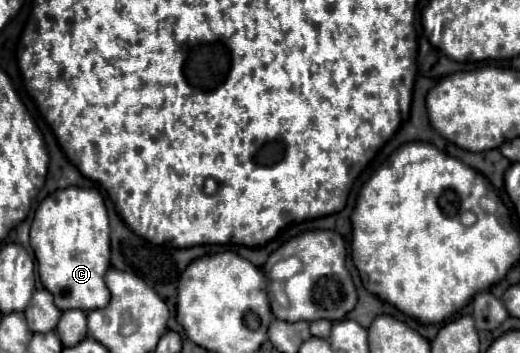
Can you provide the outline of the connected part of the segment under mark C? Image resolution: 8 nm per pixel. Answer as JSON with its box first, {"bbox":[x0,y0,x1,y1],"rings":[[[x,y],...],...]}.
{"bbox":[30,186,110,310],"rings":[[[70,186],[56,190],[36,208],[30,228],[30,246],[38,262],[44,288],[54,296],[58,310],[100,310],[108,306],[104,274],[110,268],[110,224],[104,200],[96,188]]]}

